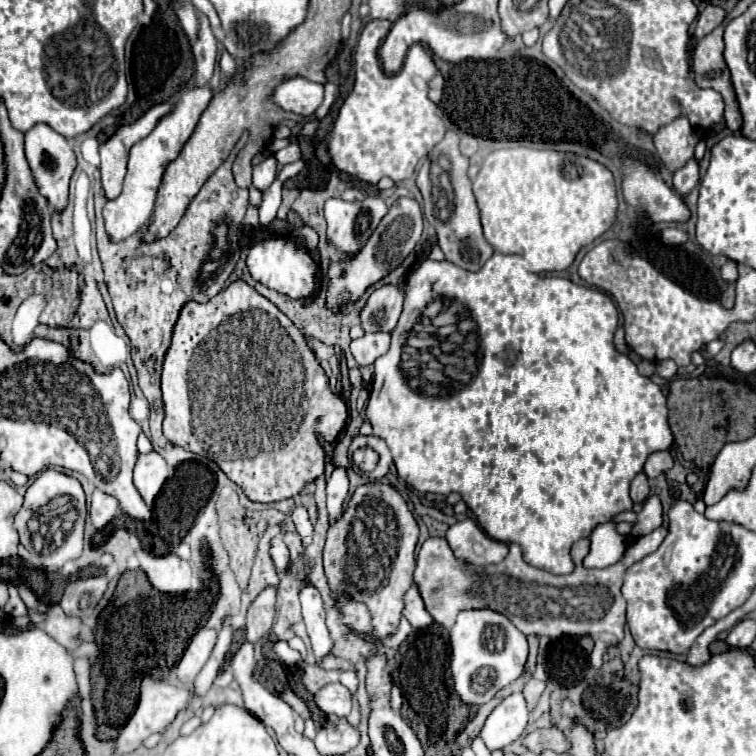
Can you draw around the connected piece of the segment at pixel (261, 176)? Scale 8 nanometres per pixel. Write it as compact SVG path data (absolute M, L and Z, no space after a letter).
M267 157L263 163L259 163L253 169L253 187L257 187L261 193L267 193L269 185L275 181L277 173L275 173L277 161L273 157Z

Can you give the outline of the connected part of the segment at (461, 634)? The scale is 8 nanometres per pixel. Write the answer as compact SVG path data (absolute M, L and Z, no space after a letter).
M477 609L477 611L461 611L457 615L457 623L449 633L449 647L451 647L451 677L455 685L455 693L459 695L461 703L481 707L495 693L515 679L521 677L525 661L527 661L527 639L521 631L513 627L513 623L491 609Z

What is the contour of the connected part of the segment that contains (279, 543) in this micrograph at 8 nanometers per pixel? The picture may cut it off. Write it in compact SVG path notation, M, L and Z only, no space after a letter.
M275 537L273 541L271 541L270 554L274 560L275 565L279 567L279 569L283 569L283 571L287 571L287 565L289 565L289 551L285 543L283 543L283 539L279 539L279 537Z

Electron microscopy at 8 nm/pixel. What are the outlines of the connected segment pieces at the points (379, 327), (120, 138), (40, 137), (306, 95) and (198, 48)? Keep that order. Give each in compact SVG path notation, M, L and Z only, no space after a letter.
M383 285L373 291L367 307L361 311L361 327L365 331L393 331L401 315L405 291L395 285Z
M171 101L161 103L151 107L143 117L139 117L131 125L121 125L117 133L101 145L101 181L103 181L103 191L107 199L115 199L121 193L121 185L127 173L127 159L129 159L129 149L133 143L145 139L157 125L157 121L171 111Z
M35 125L25 135L25 155L33 171L33 179L41 191L41 195L47 199L49 207L53 211L63 211L67 207L67 193L69 193L69 179L75 169L75 153L69 149L67 139L59 133L55 133L47 125Z
M295 77L295 79L287 79L281 85L277 85L273 93L273 101L285 111L293 111L309 119L323 103L323 93L325 91L321 83Z
M205 15L199 17L199 39L197 43L193 43L193 55L195 55L195 75L193 75L195 87L205 87L217 63L217 39Z

